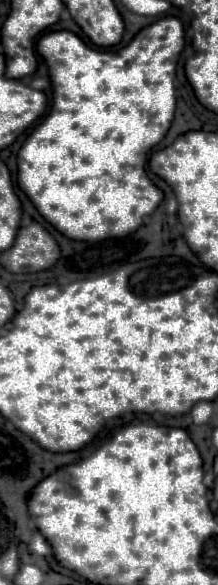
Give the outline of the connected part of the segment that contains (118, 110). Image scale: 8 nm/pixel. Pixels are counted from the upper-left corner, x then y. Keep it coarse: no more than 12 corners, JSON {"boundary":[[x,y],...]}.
{"boundary":[[183,26],[121,52],[39,38],[53,106],[17,182],[63,236],[129,236],[163,200]]}

